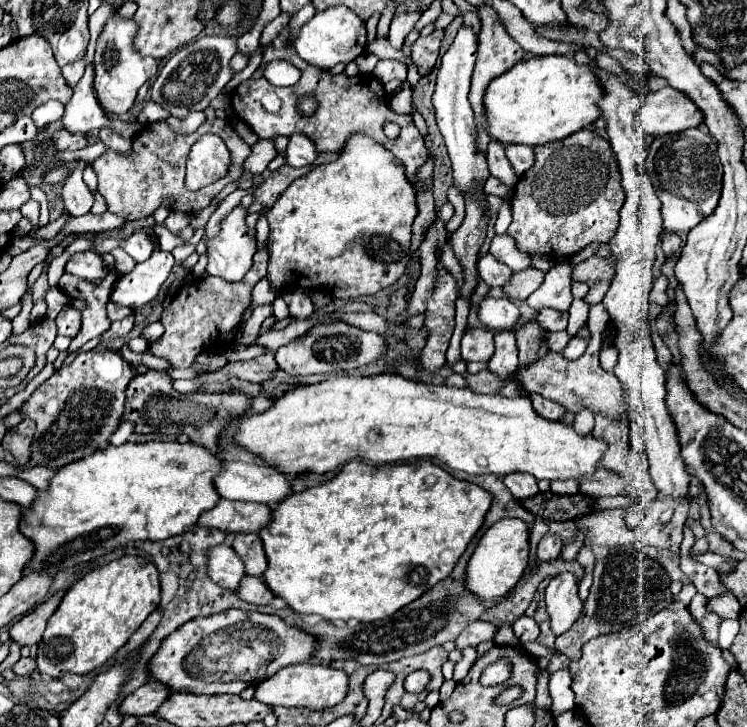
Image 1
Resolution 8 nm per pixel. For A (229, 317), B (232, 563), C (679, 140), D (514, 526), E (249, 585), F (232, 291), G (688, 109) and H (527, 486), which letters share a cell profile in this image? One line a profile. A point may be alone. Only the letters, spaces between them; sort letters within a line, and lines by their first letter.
A F
B
C
D
E
G
H

